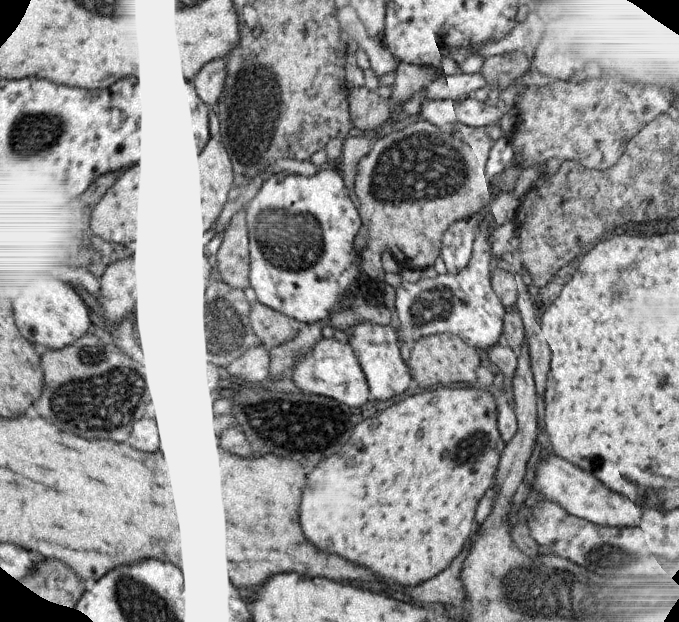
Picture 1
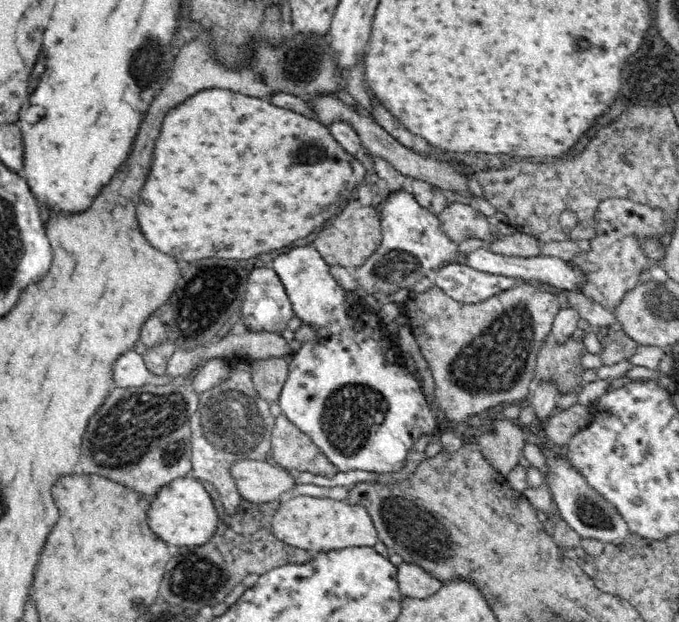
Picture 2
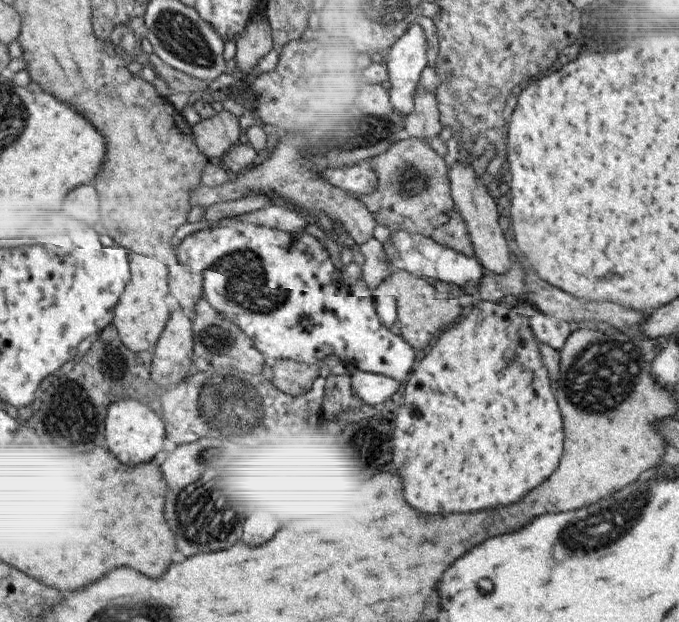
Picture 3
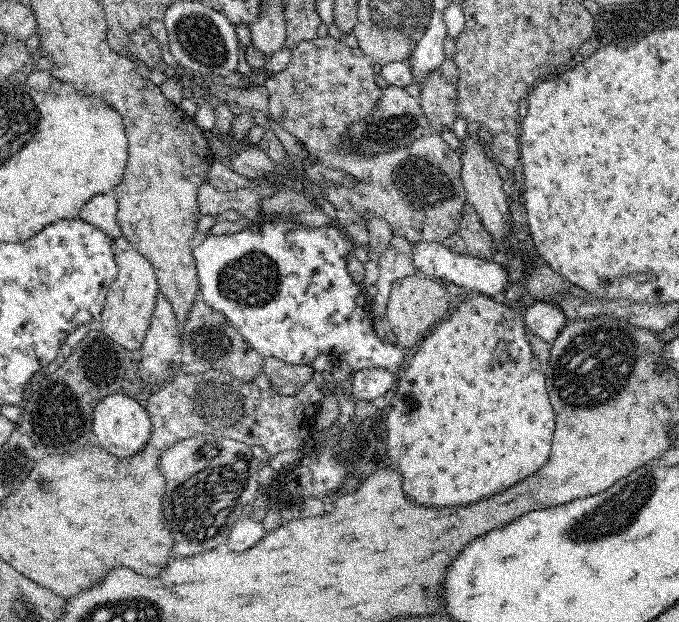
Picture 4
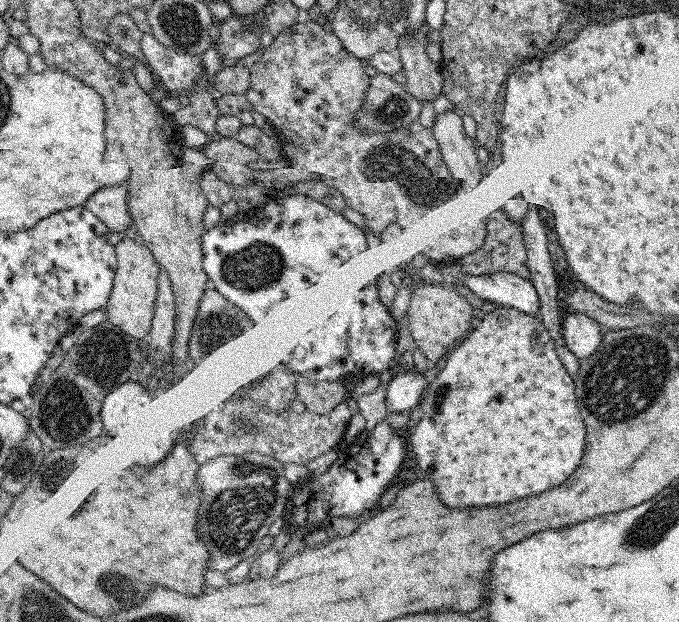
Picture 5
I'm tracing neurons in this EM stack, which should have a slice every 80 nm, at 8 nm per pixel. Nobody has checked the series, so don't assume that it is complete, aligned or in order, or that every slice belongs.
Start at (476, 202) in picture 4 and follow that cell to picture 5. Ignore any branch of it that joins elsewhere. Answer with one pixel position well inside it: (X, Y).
(457, 150)

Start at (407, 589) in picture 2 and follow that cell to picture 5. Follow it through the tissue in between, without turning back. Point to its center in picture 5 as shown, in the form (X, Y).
(112, 206)

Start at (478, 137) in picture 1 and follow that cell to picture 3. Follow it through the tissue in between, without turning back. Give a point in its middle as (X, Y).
(367, 129)

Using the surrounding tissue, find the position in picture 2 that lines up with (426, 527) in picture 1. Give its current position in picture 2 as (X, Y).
(217, 134)

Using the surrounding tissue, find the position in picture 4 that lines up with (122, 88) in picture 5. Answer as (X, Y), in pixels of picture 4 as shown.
(148, 104)

